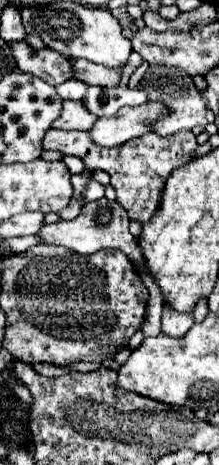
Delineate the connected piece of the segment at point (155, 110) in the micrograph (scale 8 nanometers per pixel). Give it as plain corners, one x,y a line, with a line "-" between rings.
147,102
141,106
123,106
111,118
99,118
89,130
93,142
99,146
119,146
131,138
139,138
151,130
151,122
165,118
169,114
167,106
161,102

